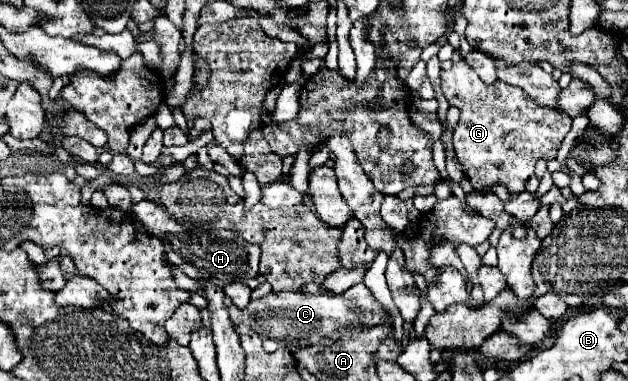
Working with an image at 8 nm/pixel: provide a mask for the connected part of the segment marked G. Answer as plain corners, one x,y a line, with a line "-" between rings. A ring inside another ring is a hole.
458,62
450,70
442,70
440,80
442,80
442,94
446,96
446,100
452,106
460,108
460,112
462,112
460,122
454,130
454,152
456,152
458,162
462,164
464,174
468,176
468,180
472,182
476,192
480,192
482,188
492,186
492,184
504,184
510,194
524,192
526,180
534,174
536,160
538,158
546,158
546,160
556,158
556,152
558,152
564,136
570,132
570,124
572,124
570,116
566,116
558,110
538,106
534,100
530,100
530,96
522,88
504,84
502,80
496,80
490,86
484,84
466,62

